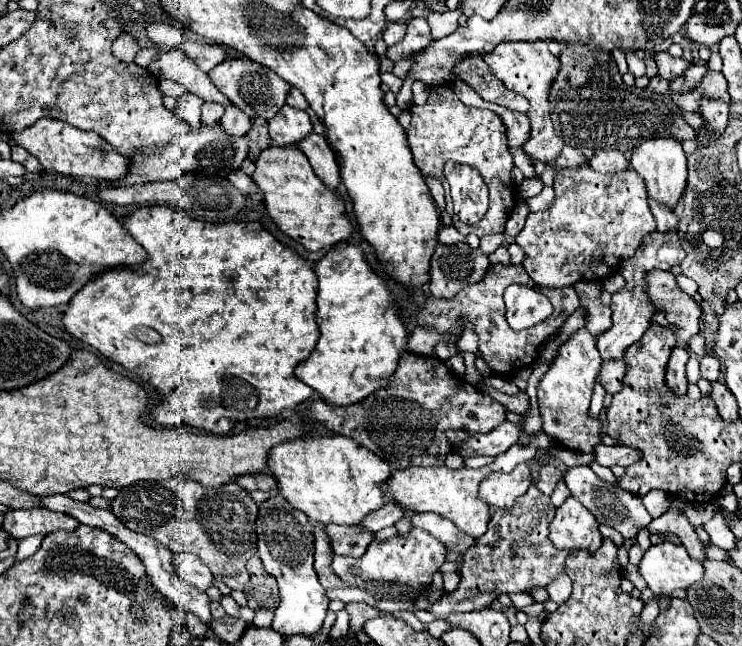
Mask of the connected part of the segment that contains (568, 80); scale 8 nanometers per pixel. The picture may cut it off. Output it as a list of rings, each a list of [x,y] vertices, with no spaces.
[[[565,49],[561,55],[561,69],[557,81],[551,87],[551,103],[555,105],[551,109],[555,133],[563,139],[565,145],[577,149],[631,151],[635,145],[641,145],[643,141],[655,137],[675,137],[679,141],[695,139],[695,129],[685,123],[679,113],[679,107],[669,97],[653,95],[639,87],[627,87],[609,53],[591,53],[591,49]]]

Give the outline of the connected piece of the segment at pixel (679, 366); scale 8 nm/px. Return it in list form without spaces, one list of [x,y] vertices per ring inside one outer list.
[[[675,347],[665,373],[665,385],[673,391],[673,395],[683,397],[687,393],[687,379],[685,379],[685,365],[689,361],[689,353],[681,347]]]

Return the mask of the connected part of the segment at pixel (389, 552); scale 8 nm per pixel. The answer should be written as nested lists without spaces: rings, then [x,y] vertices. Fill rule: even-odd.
[[[411,529],[411,537],[391,537],[387,541],[371,541],[365,555],[359,559],[351,559],[351,557],[333,557],[333,571],[337,573],[337,577],[347,585],[353,585],[364,589],[375,599],[380,600],[381,594],[377,594],[377,590],[373,581],[387,581],[397,585],[403,593],[407,591],[421,591],[431,583],[433,573],[439,571],[439,567],[445,563],[445,545],[441,541],[435,541],[435,537],[431,537],[429,533],[423,533],[423,529]]]

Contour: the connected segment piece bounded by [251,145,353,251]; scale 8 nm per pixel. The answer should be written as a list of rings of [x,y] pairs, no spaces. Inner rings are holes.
[[[297,145],[267,147],[255,161],[255,173],[251,179],[263,191],[265,209],[277,227],[301,243],[307,251],[319,251],[345,241],[351,235],[351,221],[345,215],[345,203],[339,193],[327,189],[313,173],[309,159]]]

